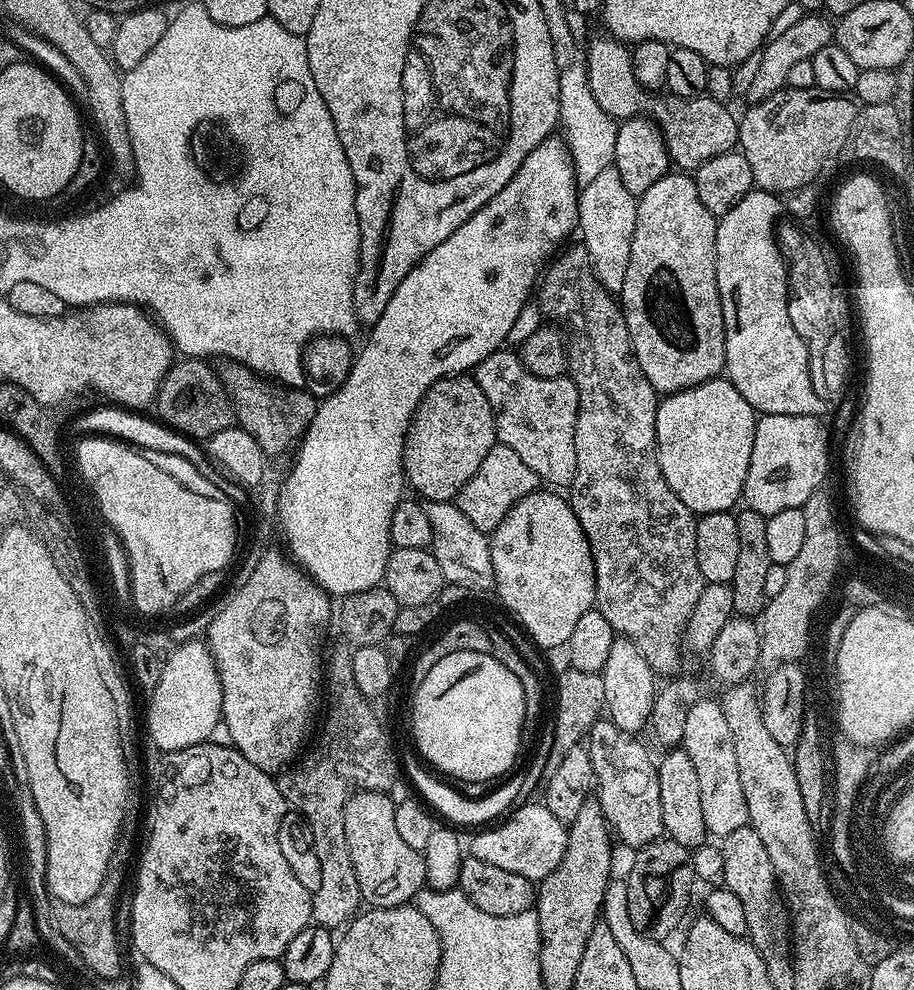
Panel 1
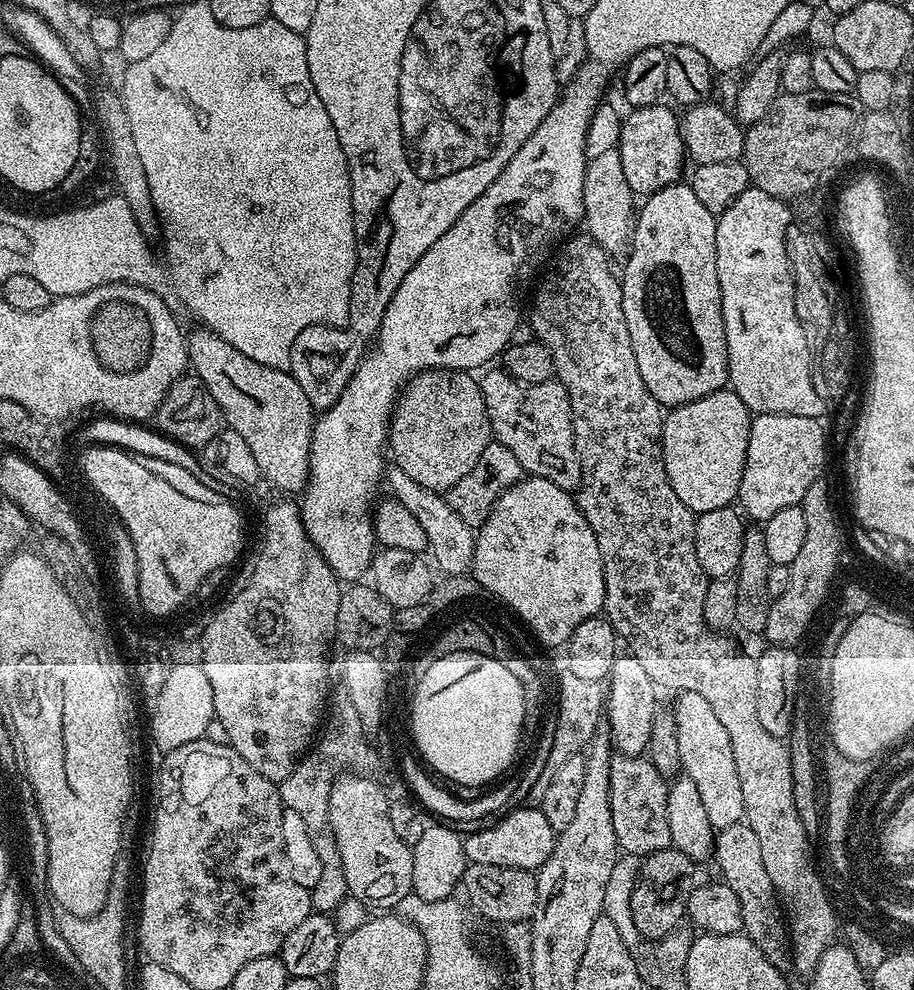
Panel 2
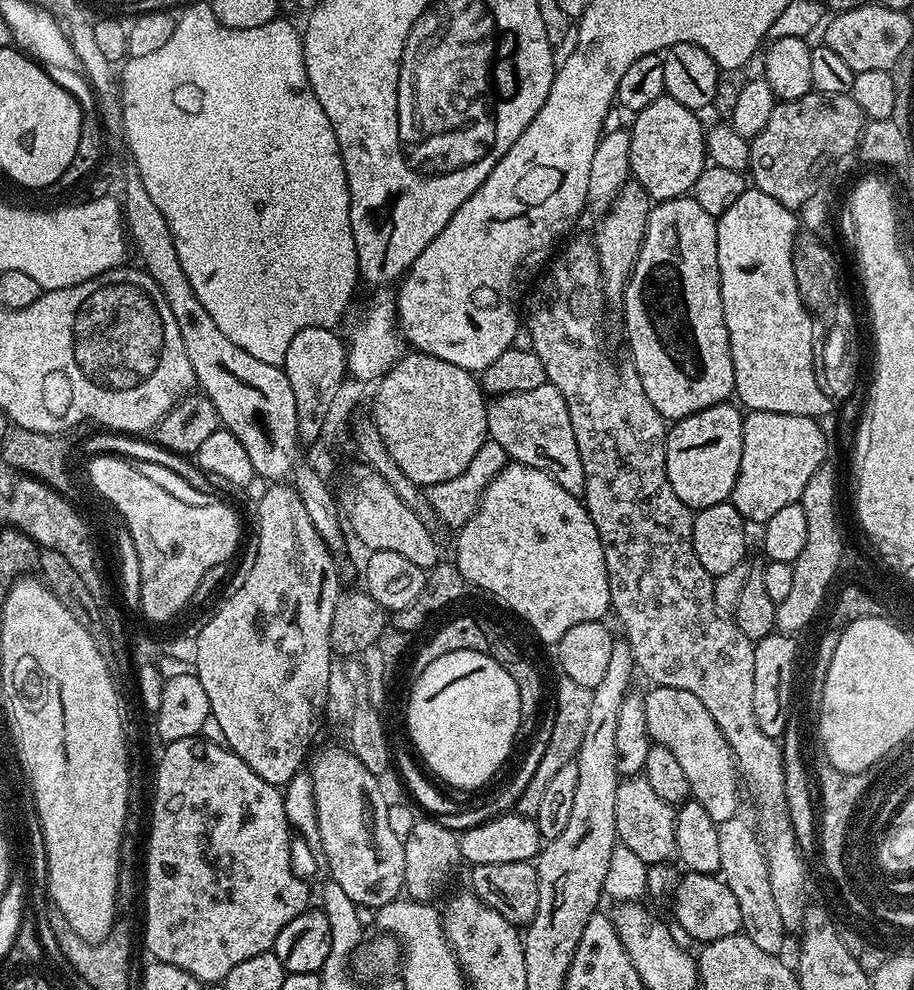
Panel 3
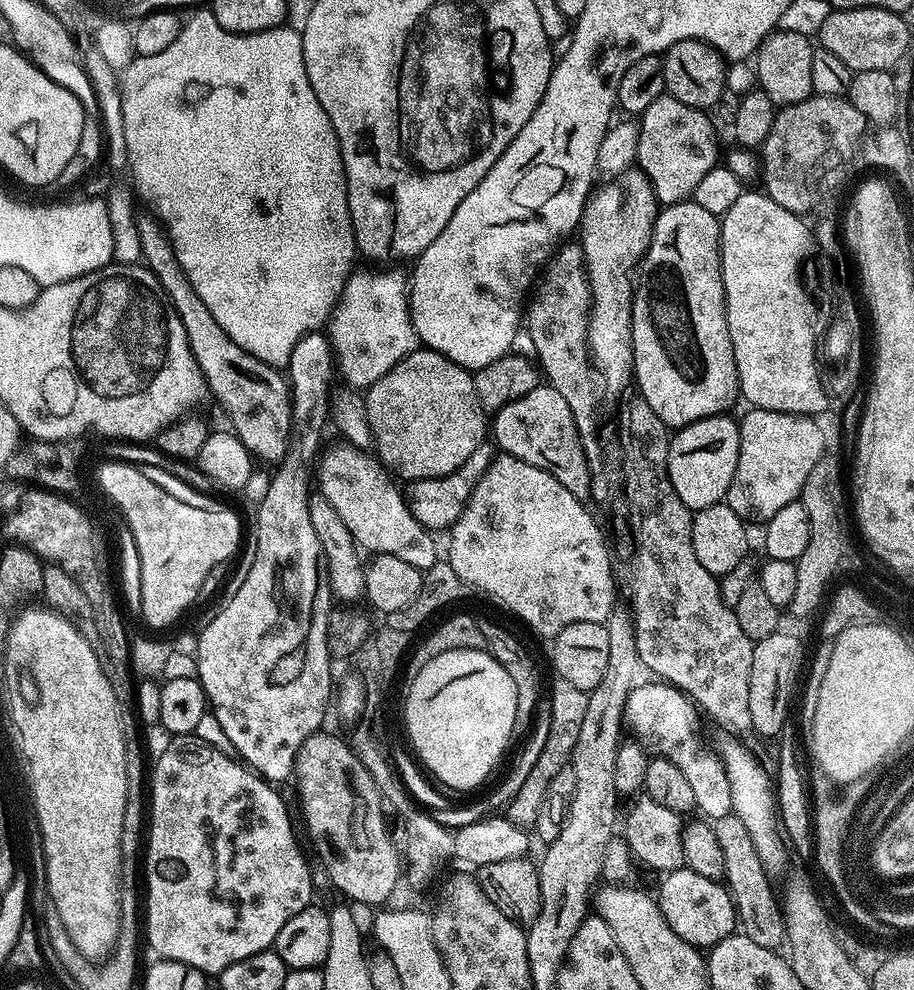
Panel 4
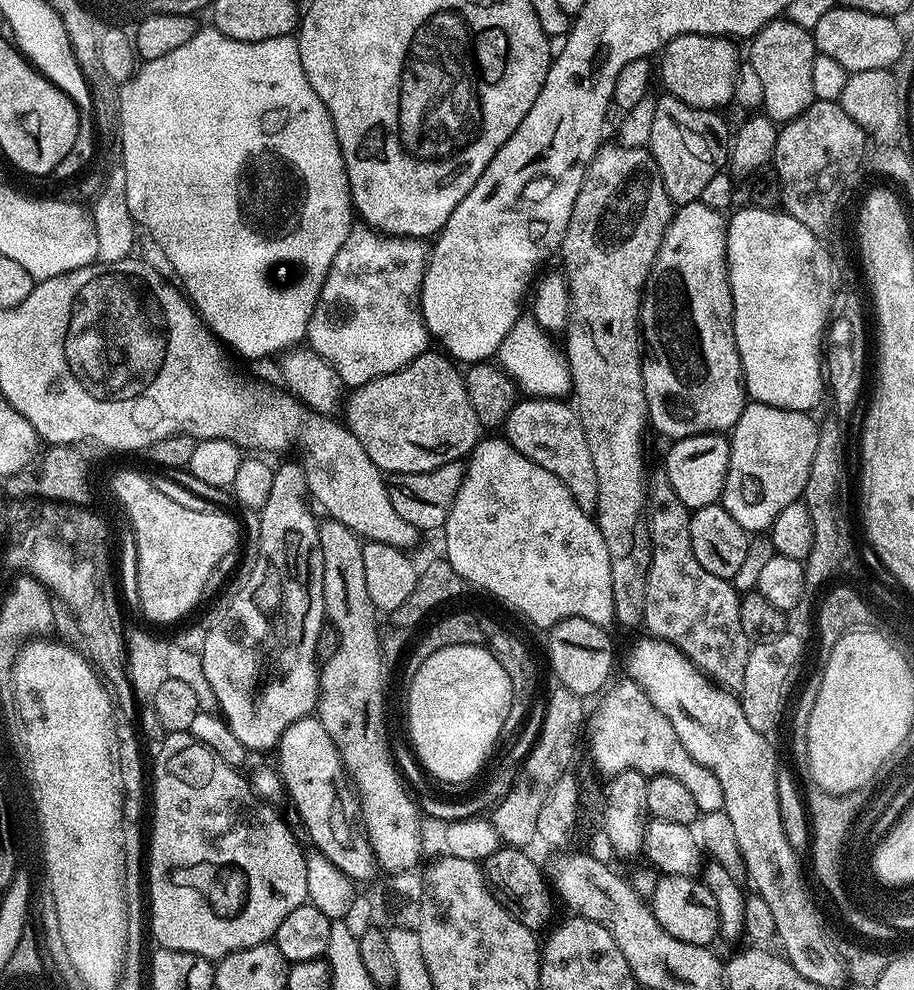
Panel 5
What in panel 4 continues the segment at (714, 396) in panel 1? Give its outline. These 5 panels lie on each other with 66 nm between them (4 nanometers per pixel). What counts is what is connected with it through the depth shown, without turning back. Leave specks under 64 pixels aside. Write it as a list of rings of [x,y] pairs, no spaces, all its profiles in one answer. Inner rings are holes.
[[[721,414],[702,418],[679,429],[669,439],[670,482],[674,482],[674,490],[678,490],[678,498],[682,498],[682,502],[686,502],[688,508],[699,510],[706,506],[714,506],[727,497],[730,482],[734,478],[734,470],[738,466],[740,449],[740,425],[730,417],[731,415]]]

